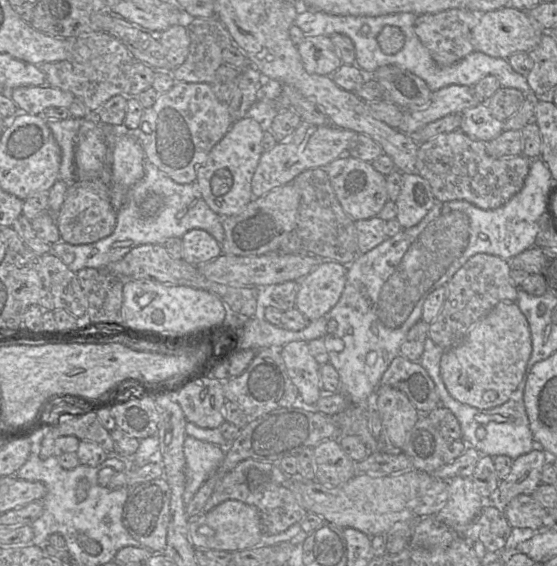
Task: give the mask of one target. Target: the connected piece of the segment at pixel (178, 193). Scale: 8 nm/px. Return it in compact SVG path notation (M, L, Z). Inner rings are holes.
M146 160L144 176L127 191L125 202L117 211L117 222L111 235L91 244L72 245L60 241L52 244L49 254L58 257L74 273L84 268L107 269L137 246L164 245L168 239L182 238L192 229L208 232L222 247L225 232L221 216L206 204L197 182L179 184ZM150 195L161 197L161 207L154 215L143 215L142 204Z

